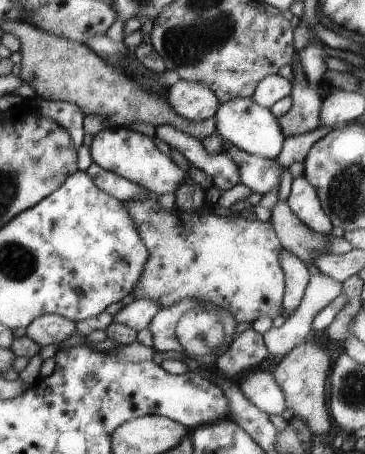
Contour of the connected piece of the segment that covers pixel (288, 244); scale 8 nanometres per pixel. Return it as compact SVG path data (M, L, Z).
M277 201L270 210L269 222L276 231L283 249L291 251L305 265L311 264L317 253L325 252L327 235L314 233L296 218L286 201Z

